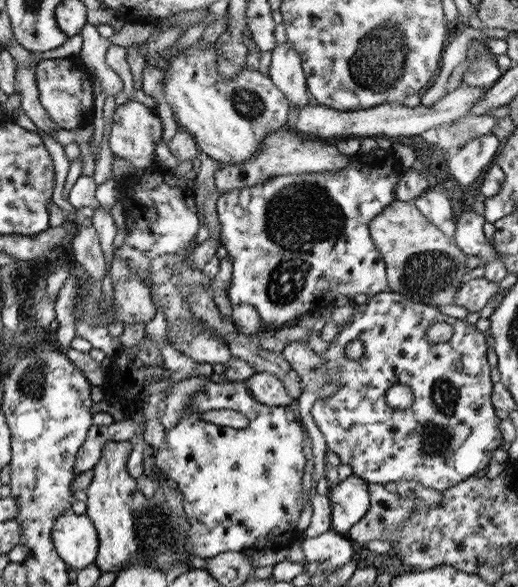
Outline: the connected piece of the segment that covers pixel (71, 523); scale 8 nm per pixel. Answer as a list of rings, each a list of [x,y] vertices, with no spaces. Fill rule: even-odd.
[[[67,509],[54,521],[50,536],[56,554],[68,567],[78,571],[95,561],[98,536],[86,514]]]

